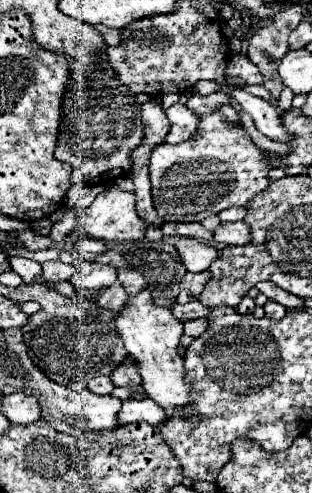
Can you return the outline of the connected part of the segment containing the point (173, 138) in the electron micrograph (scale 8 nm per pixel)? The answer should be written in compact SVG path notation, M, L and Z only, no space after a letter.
M174 104L166 110L166 116L170 120L170 132L164 142L168 144L180 144L190 140L190 136L198 128L198 118L184 106L184 104Z

